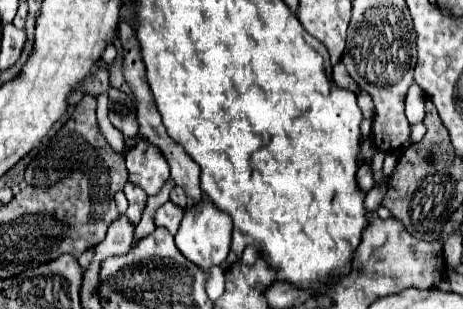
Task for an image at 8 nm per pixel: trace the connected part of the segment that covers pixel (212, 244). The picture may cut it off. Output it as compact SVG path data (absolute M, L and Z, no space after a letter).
M202 198L198 206L186 208L186 214L182 218L180 230L176 234L176 246L178 250L196 266L202 270L208 270L210 266L222 264L230 252L230 238L232 238L232 222L230 216L222 210L218 210L208 198Z

